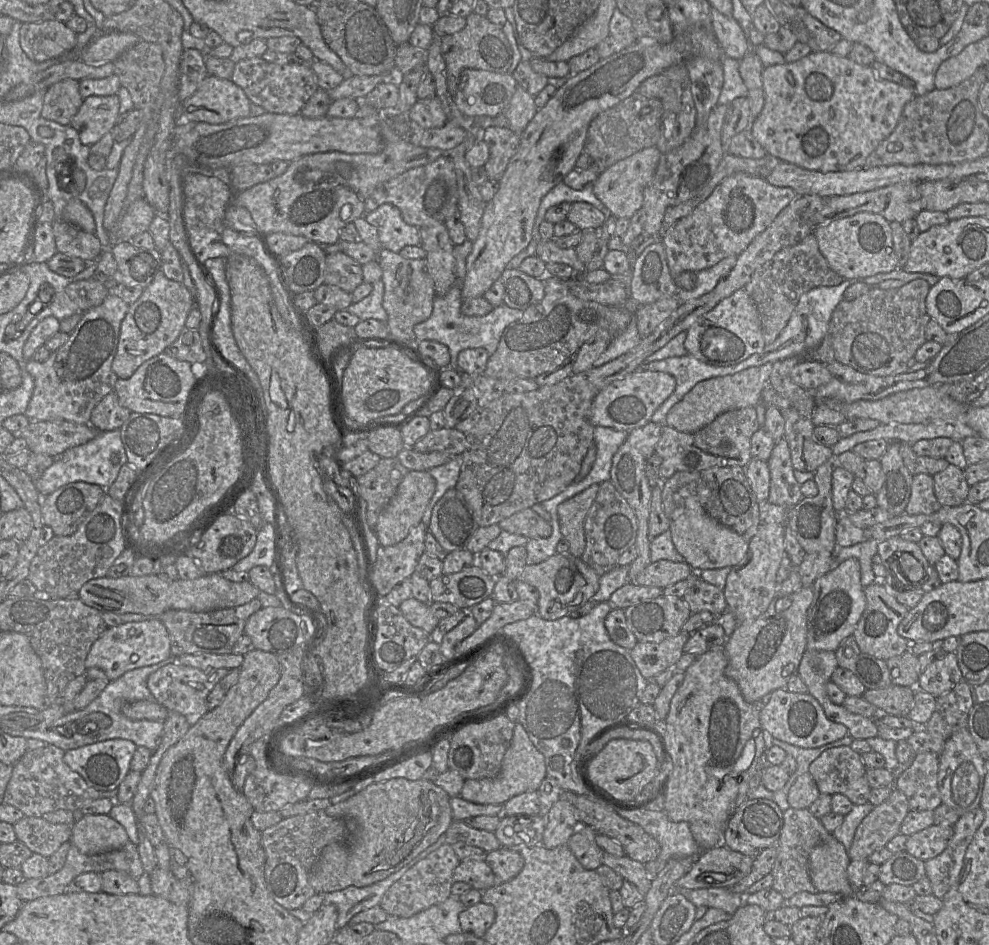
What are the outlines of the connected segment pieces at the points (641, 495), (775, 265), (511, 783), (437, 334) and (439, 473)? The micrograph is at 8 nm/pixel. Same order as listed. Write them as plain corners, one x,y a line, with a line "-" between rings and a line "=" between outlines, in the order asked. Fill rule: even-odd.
652,420
642,427
629,431
626,440
612,458
610,481
628,502
637,519
637,535
634,545
637,549
637,557
629,565
628,575
628,581
634,584
637,575
652,562
650,558
650,537
648,533
652,485
645,474
645,465
648,458
655,452
655,447
660,439
661,432
662,425
=
815,233
808,235
804,240
794,246
778,251
753,273
750,281
744,287
757,307
766,345
773,343
786,327
800,297
804,293
819,286
837,286
843,281
844,278
829,266
828,261
821,253
=
515,723
513,737
503,757
500,772
492,778
465,779
460,796
478,804
504,804
524,792
537,791
547,776
543,754
534,746
523,725
=
468,239
463,244
454,246
455,283
444,296
435,296
430,317
426,321
416,324
413,328
416,342
417,340
433,340
447,346
451,356
449,367
456,371
459,370
457,357
462,350
484,348
490,356
496,351
504,329
511,323
519,320
523,315
522,310
510,308
505,304
494,307
492,311
484,316
466,316
461,313
463,302
461,290
466,276
466,259
471,250
472,242
=
453,457
447,463
427,471
436,482
435,493
432,496
421,521
425,527
427,527
427,531
433,507
446,491
455,488
459,478
461,464
461,457

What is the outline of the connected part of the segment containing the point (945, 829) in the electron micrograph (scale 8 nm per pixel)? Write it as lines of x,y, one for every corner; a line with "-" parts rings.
933,824
908,836
906,851
925,862
938,856
946,849
953,833
954,826

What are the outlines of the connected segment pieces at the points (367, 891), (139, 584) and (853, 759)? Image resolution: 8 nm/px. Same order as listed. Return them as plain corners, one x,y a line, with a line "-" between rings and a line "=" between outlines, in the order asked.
446,832
407,865
389,875
384,880
365,887
349,886
339,891
324,893
323,905
333,904
338,909
337,929
348,925
351,918
356,914
372,907
380,906
383,895
397,880
412,866
427,857
444,843
446,843
=
210,573
194,580
178,579
165,581
158,575
124,576
120,578
102,577
92,579
80,589
81,601
101,612
113,612
159,616
168,610
188,610
191,612
208,612
233,608
249,603
259,595
259,590
250,581
232,582
220,573
=
839,746
829,748
820,754
809,767
820,793
843,794
848,797
854,805
869,803
872,787
867,780
868,768
862,760
862,755
854,751
851,746

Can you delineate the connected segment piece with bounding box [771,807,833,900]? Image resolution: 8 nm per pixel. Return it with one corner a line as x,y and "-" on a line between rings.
790,807
783,812
783,820
783,828
777,842
777,858
771,872
774,878
772,887
786,900
802,891
817,893
818,890
809,875
809,857
815,846
833,834
827,831
820,819
809,809

